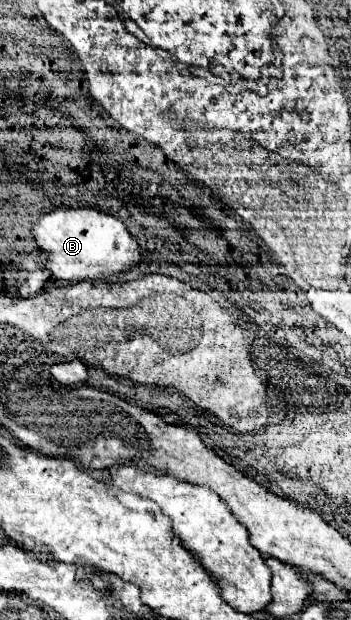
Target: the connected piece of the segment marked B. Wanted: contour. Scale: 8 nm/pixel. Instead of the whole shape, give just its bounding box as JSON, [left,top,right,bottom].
[31,209,143,281]

